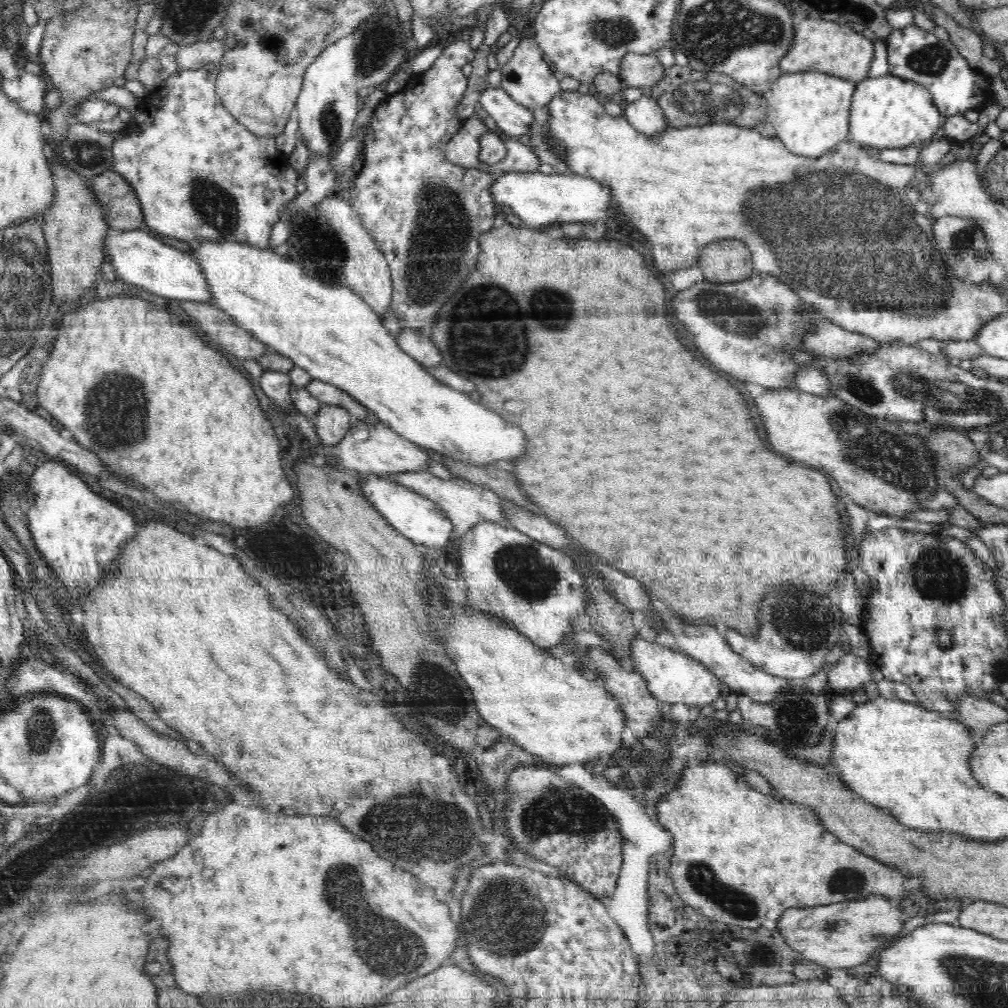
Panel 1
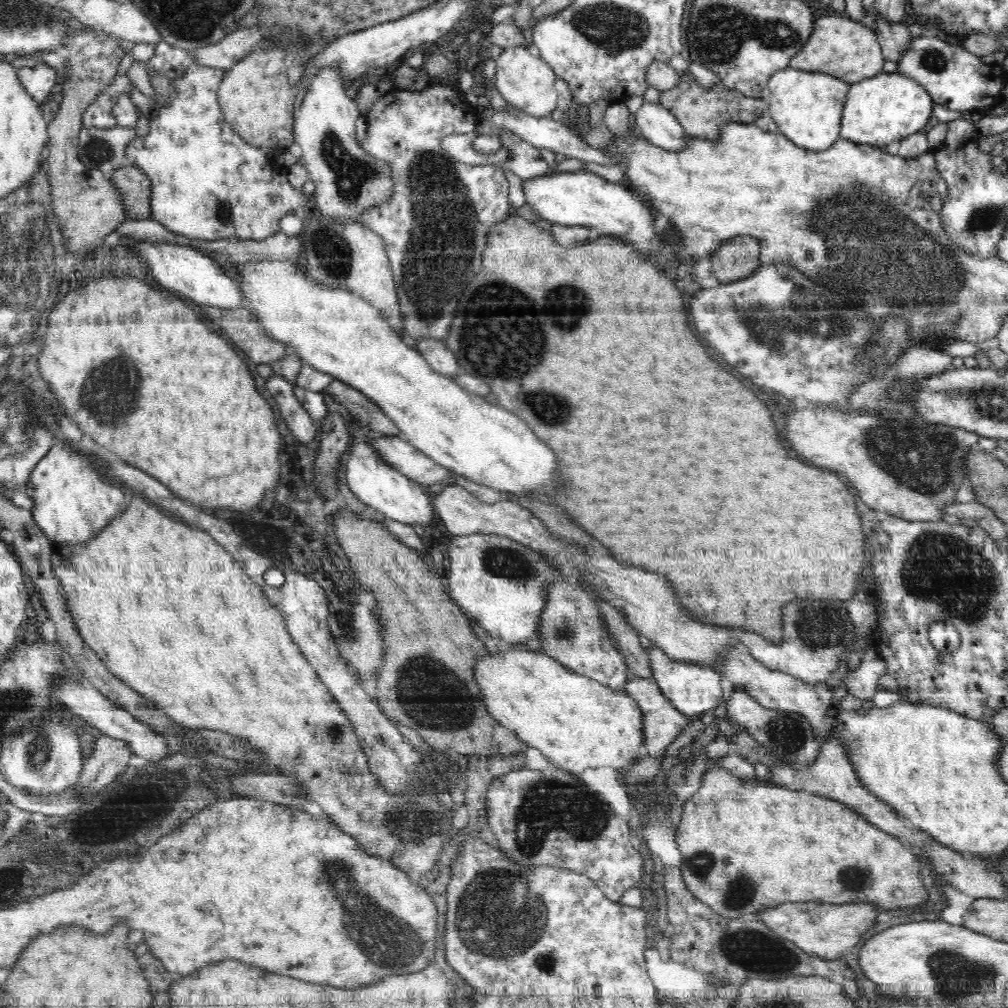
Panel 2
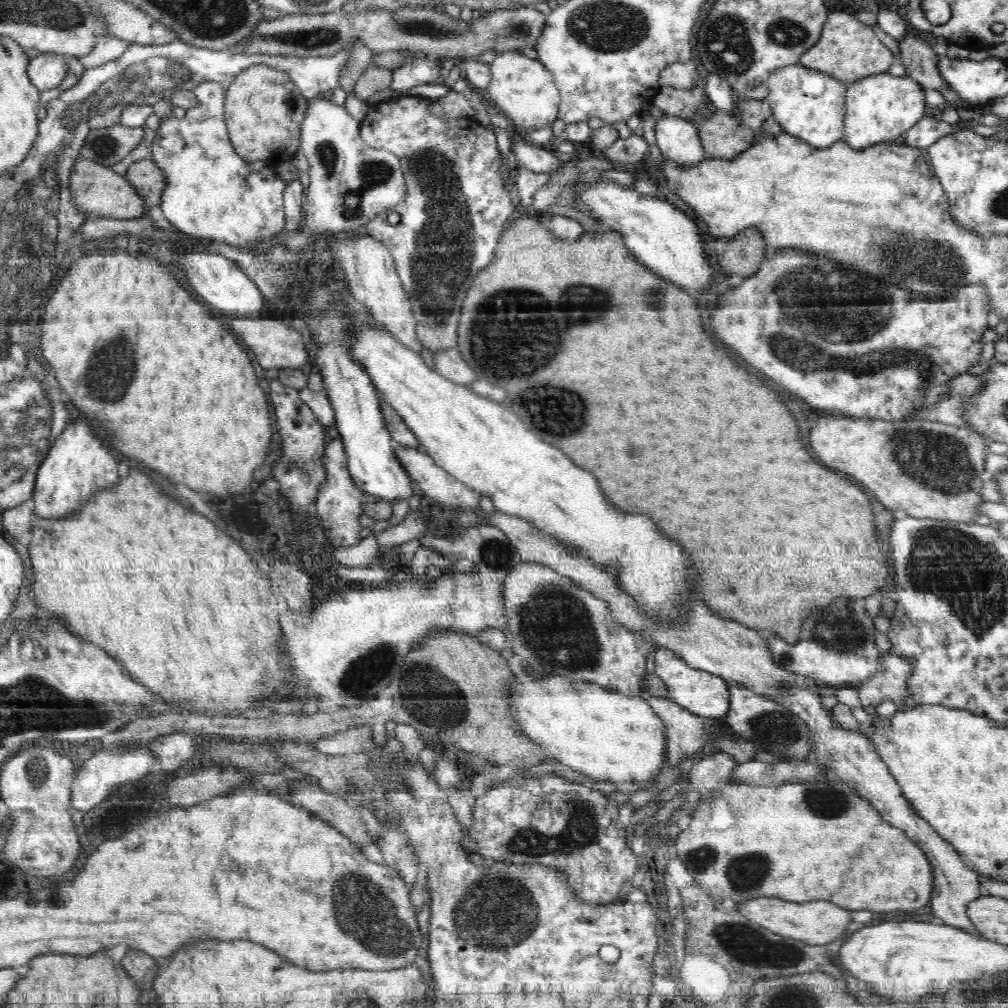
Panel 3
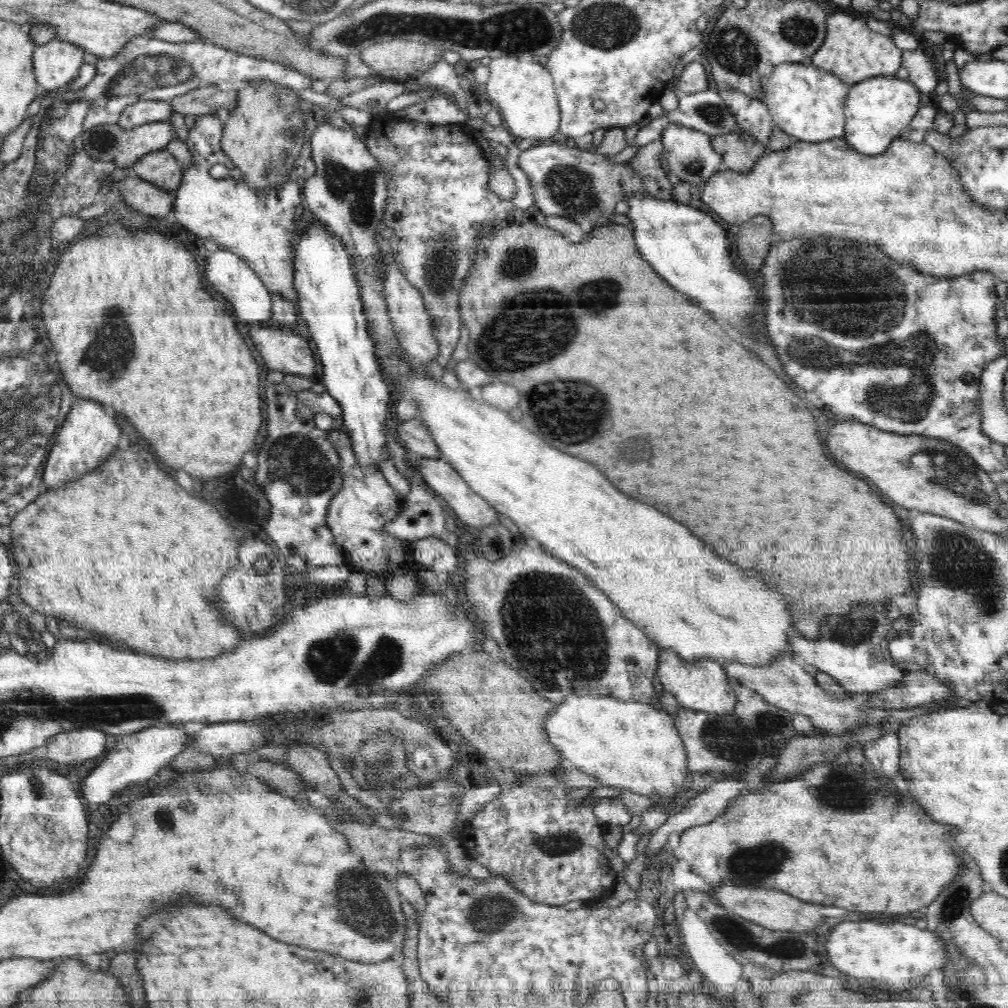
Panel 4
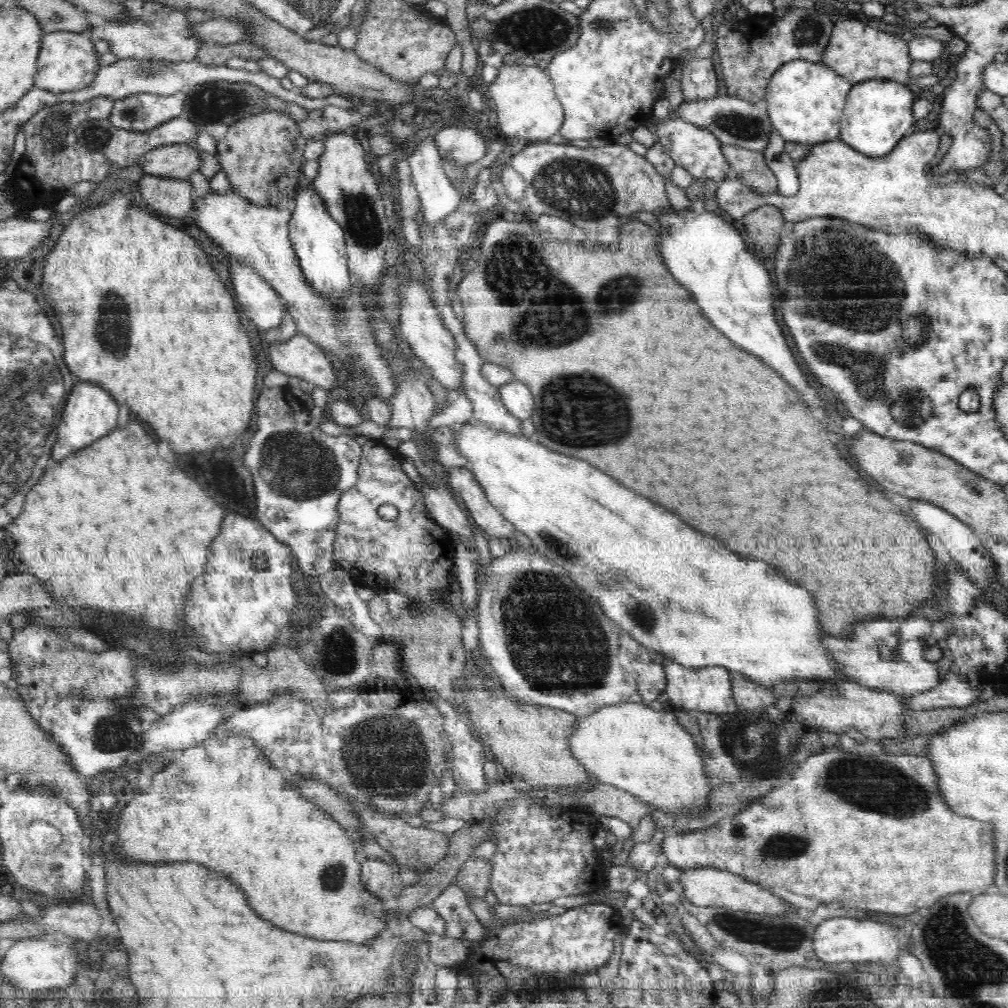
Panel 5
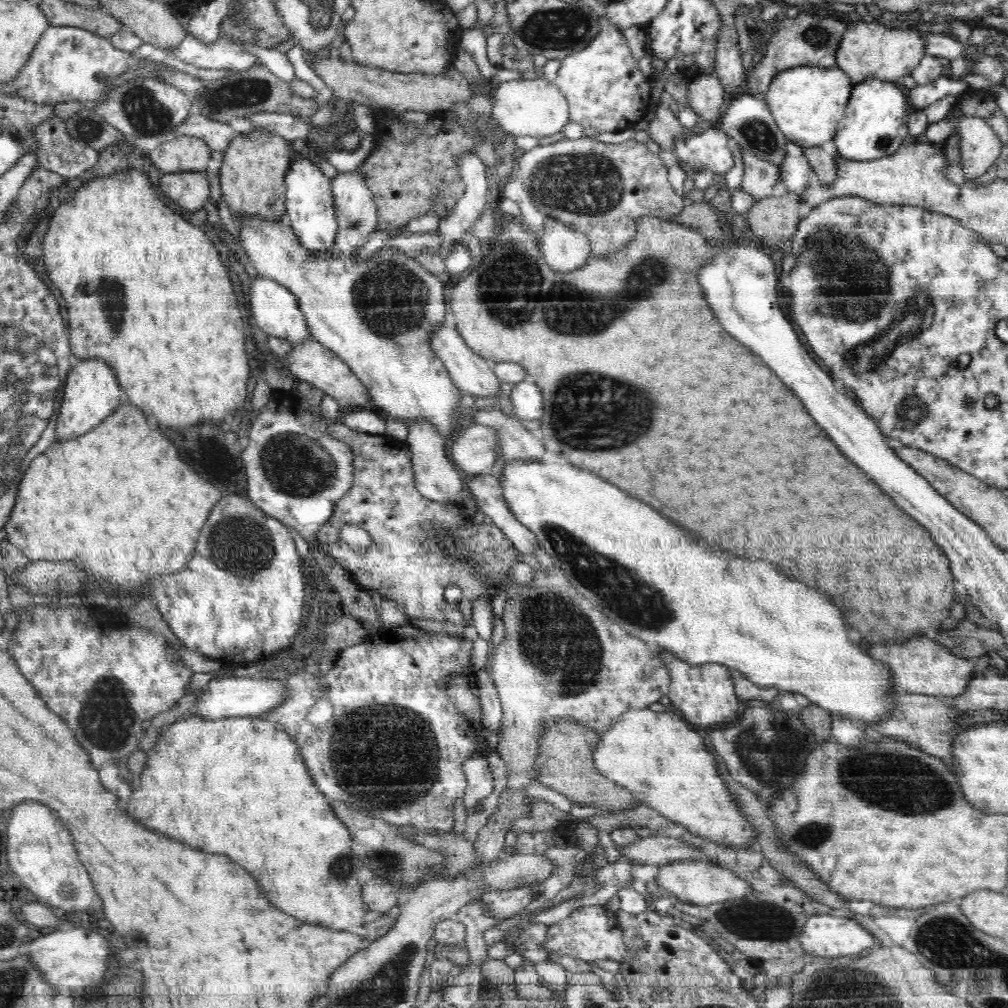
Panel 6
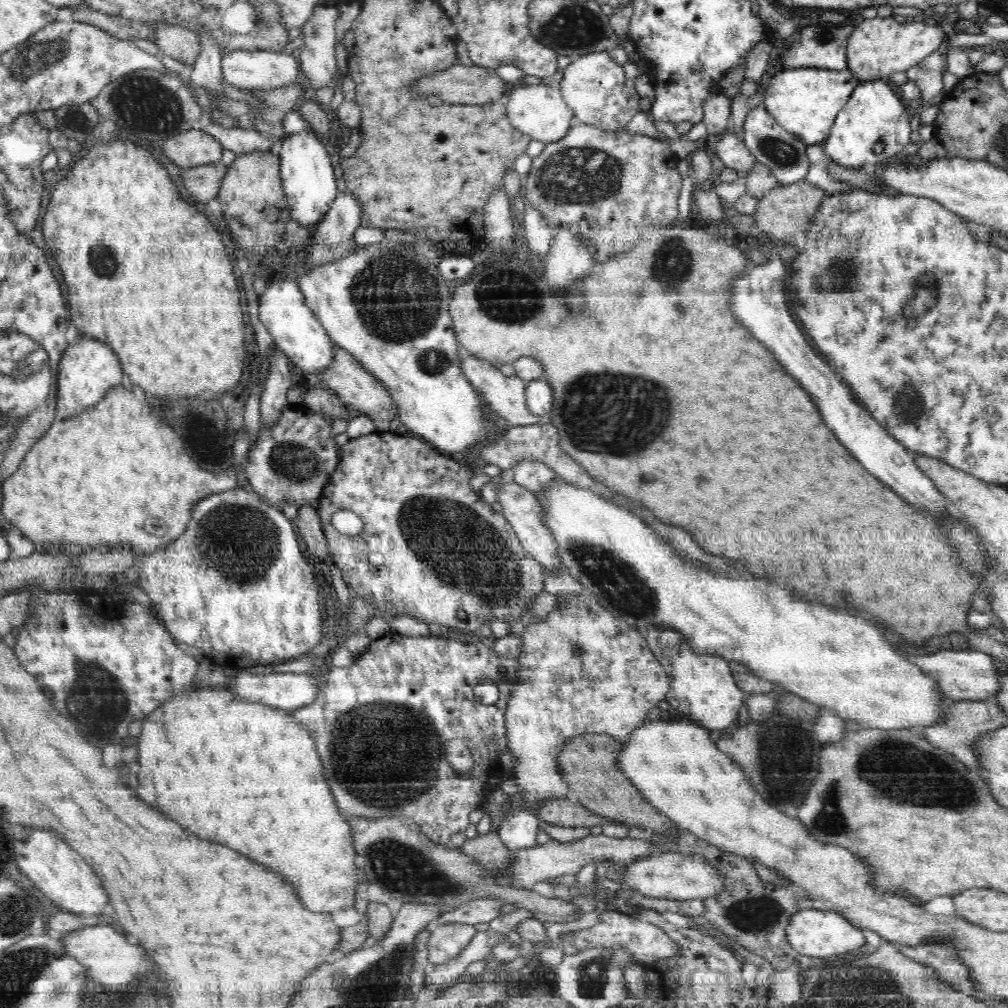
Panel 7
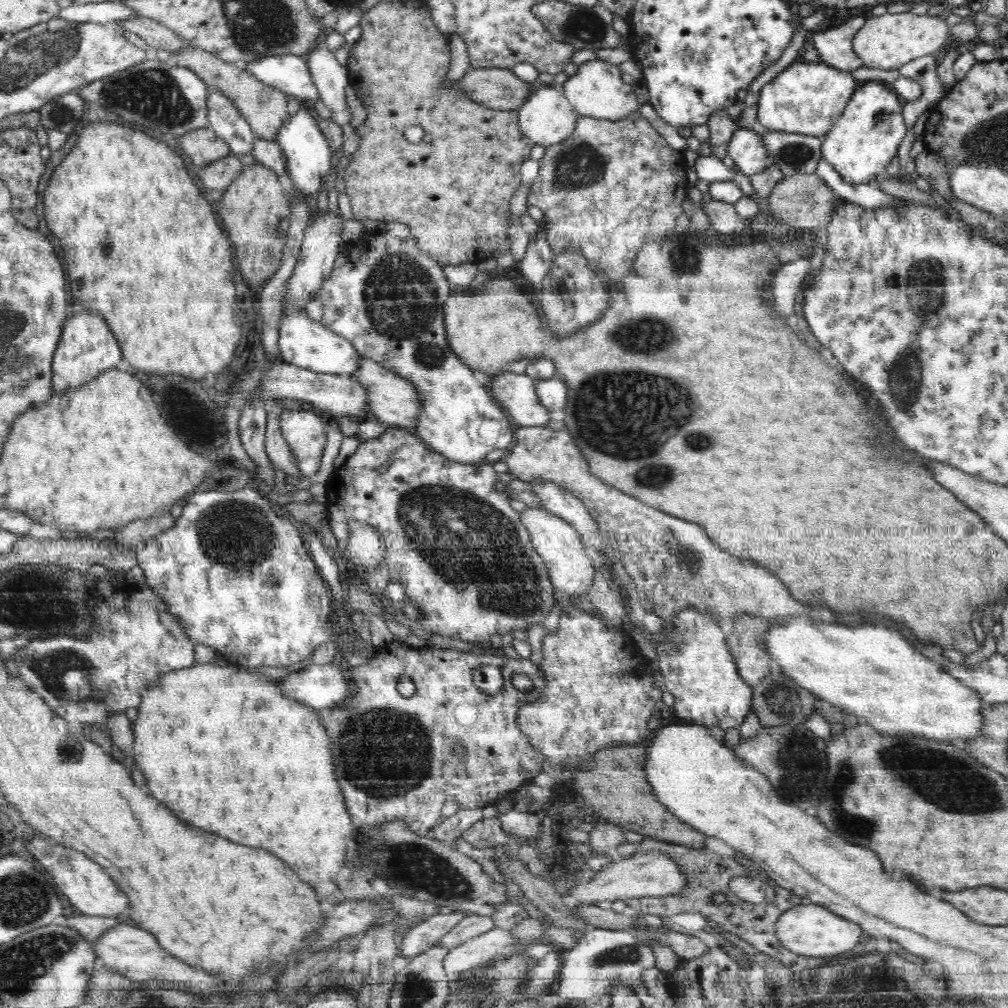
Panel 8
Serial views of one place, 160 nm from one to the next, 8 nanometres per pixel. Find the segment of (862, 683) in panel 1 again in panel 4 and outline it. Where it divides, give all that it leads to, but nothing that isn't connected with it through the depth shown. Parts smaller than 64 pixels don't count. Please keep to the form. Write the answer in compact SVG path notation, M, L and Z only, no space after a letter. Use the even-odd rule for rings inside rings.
M912 667L906 670L906 678L898 688L869 693L874 699L874 705L884 710L906 710L940 699L956 700L950 686L944 685L922 669Z

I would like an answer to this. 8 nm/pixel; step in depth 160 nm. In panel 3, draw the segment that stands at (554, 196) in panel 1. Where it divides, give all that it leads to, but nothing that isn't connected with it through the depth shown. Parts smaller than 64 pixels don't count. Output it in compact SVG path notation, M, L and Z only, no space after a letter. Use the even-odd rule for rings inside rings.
M600 182L588 188L584 198L585 206L578 210L592 216L602 226L622 233L633 257L659 277L698 290L712 284L712 270L704 254L704 238L688 214L676 210L660 197L639 194L632 187L613 182Z

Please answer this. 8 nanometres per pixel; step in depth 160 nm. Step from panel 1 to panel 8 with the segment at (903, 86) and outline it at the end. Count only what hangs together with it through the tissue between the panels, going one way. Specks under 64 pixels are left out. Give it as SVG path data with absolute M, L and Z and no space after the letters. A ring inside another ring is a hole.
M876 81L861 84L854 92L832 129L823 136L822 154L834 170L848 183L870 182L888 166L904 140L907 131L901 100Z

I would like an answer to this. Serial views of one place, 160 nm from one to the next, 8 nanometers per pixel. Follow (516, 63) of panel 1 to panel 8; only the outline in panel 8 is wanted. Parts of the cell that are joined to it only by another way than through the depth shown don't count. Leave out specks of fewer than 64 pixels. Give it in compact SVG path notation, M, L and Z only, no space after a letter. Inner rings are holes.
M540 85L529 100L518 110L519 128L527 139L544 147L564 142L573 135L579 116L564 97L562 85L555 87Z

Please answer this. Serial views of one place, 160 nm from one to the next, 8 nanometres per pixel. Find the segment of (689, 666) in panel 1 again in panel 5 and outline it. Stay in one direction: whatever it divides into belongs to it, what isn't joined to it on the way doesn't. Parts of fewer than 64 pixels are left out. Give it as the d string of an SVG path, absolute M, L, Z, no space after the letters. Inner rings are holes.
M666 659L663 665L667 683L665 692L669 696L669 701L679 710L693 713L708 712L715 715L736 712L738 706L733 699L733 690L727 668L719 666L686 668L670 659Z

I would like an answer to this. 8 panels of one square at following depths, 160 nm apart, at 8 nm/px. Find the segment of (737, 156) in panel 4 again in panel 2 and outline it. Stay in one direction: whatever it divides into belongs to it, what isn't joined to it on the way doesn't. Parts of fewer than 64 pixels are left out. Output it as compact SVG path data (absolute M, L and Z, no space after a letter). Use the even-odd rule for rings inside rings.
M680 71L680 80L674 88L660 91L660 103L668 109L686 130L686 136L718 143L723 129L730 123L754 124L762 115L768 114L767 99L745 96L736 90L728 90L720 81L712 88L705 88L688 71Z

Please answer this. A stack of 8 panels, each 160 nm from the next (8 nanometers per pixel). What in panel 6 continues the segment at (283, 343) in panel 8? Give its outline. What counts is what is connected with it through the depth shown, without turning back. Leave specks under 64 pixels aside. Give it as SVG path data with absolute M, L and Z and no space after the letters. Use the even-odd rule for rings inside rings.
M254 277L250 284L250 310L252 310L255 325L269 336L284 339L292 347L302 347L310 338L308 321L298 304L297 296L289 290L277 287L275 280L266 277Z

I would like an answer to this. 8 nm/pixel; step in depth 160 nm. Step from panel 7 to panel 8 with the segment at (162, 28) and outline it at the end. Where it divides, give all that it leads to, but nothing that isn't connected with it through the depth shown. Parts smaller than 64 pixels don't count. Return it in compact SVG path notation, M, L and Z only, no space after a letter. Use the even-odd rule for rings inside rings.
M192 45L178 54L172 54L170 58L170 64L192 69L210 89L226 96L248 121L258 139L262 138L268 142L277 141L280 125L288 116L287 106L290 97L286 93L263 84L250 73L246 73L246 70L242 70L241 65L224 62L216 55L199 50Z

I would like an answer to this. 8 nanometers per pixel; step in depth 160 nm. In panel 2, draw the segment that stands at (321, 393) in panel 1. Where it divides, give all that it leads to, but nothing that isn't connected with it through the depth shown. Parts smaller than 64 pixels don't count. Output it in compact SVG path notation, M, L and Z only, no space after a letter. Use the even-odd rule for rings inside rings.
M334 379L322 393L329 394L332 400L360 417L360 421L372 429L374 437L402 437L395 422L386 416L386 413L375 402L350 385L342 384L342 381Z

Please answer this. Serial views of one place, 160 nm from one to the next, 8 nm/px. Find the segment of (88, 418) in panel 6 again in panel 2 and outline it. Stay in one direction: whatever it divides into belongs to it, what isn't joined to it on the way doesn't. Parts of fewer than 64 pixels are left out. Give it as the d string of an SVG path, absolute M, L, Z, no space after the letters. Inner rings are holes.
M62 442L55 443L30 473L24 486L25 493L33 500L30 511L38 528L52 544L55 541L82 544L102 529L122 504L126 504L124 492L118 486L100 480L96 470L90 470L92 466L94 462L88 456L78 454L78 450Z

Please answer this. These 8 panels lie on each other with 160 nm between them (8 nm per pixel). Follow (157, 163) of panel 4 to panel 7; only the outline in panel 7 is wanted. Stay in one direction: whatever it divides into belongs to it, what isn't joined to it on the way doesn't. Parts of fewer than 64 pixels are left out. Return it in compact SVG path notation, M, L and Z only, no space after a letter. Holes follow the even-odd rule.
M202 130L178 134L163 143L162 154L176 166L189 169L198 165L218 163L222 145Z

